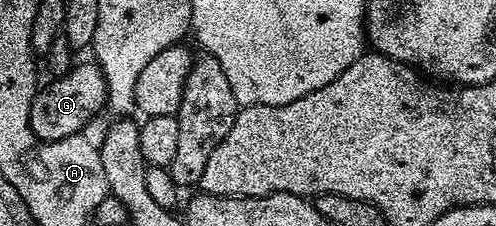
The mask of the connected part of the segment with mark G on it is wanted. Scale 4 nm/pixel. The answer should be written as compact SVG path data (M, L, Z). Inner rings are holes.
M75 63L66 70L71 72L66 72L59 80L52 81L43 92L42 89L35 91L34 101L30 103L30 124L39 139L62 139L81 133L86 123L95 119L105 109L106 79L97 63L89 63Z

